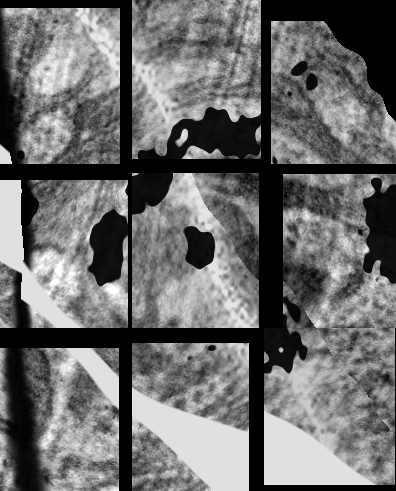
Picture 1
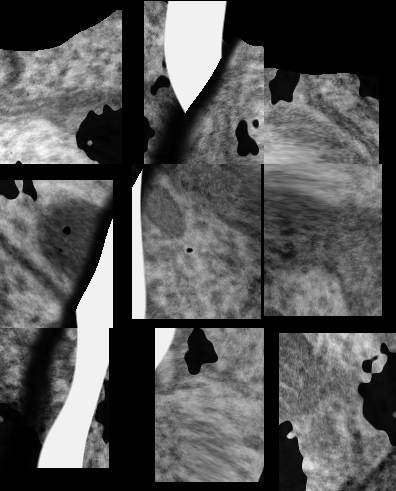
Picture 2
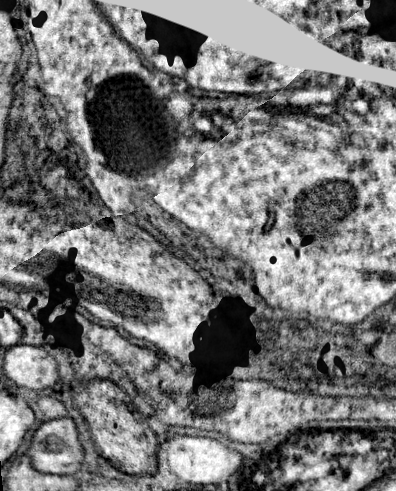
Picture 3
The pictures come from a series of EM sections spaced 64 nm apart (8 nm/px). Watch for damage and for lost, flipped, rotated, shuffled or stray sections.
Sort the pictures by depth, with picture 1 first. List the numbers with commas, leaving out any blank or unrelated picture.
1, 2, 3

